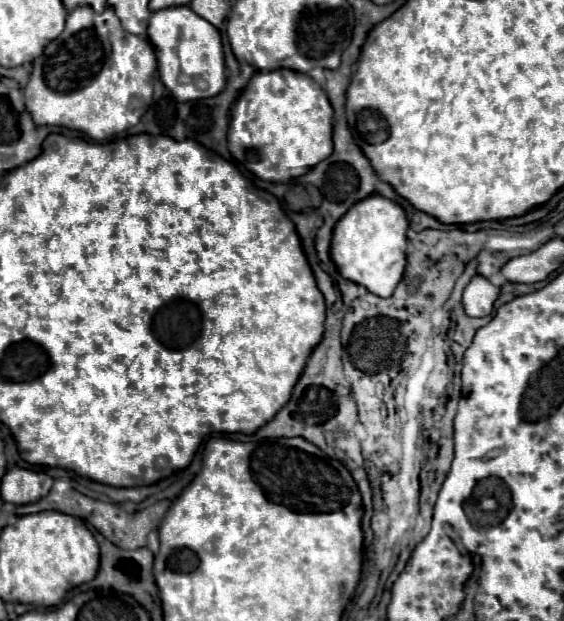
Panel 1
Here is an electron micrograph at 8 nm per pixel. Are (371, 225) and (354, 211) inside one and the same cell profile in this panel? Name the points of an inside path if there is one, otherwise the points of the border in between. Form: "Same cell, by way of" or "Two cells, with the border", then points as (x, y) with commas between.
Same cell, by way of (362, 214)

